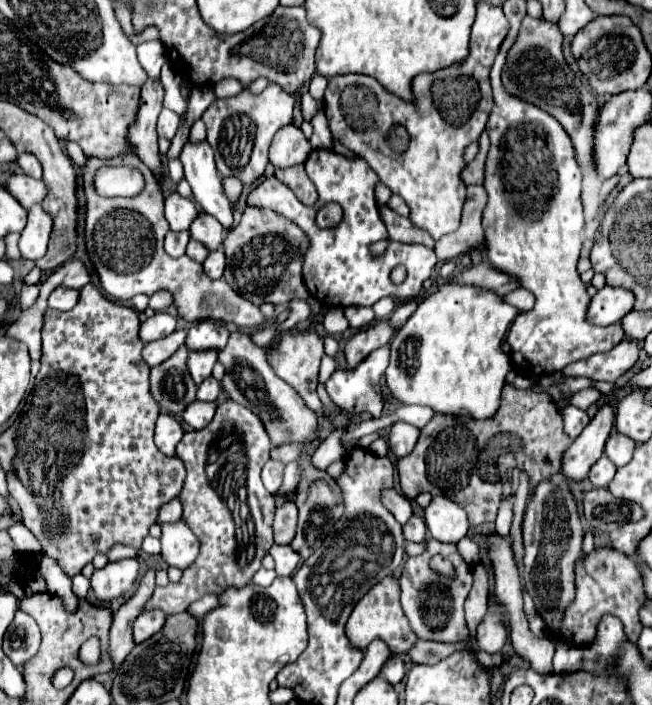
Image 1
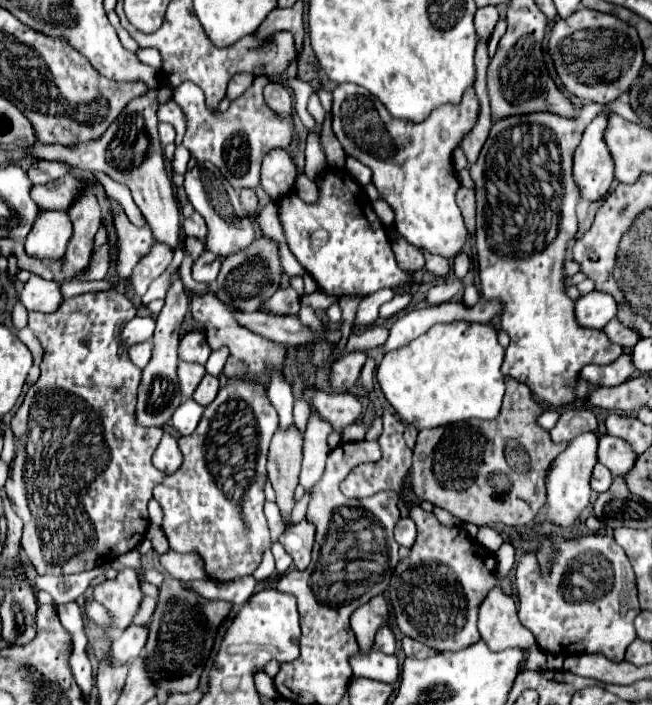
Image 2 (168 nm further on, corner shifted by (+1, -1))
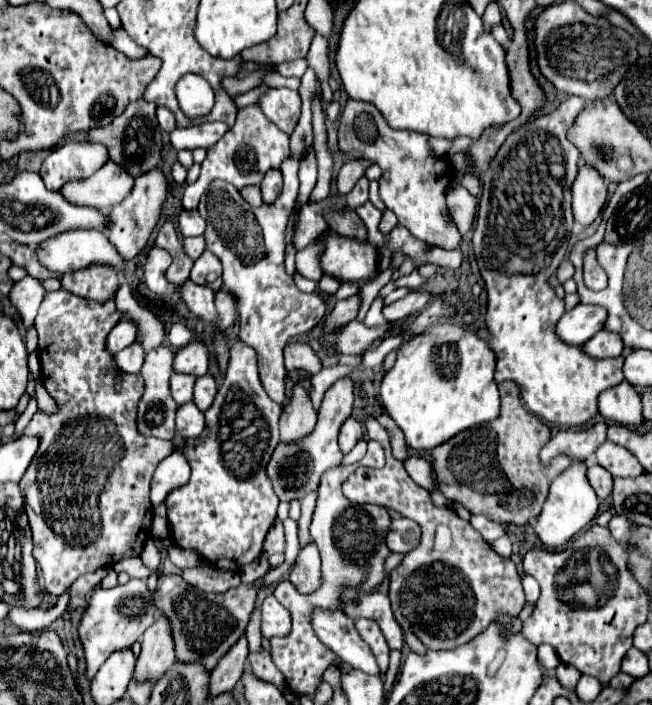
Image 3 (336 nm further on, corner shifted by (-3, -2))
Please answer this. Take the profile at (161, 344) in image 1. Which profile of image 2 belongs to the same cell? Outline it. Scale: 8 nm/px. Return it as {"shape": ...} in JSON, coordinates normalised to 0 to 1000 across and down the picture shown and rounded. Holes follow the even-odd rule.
{"shape":[[[216,485],[216,488],[207,488],[207,491],[198,494],[198,508],[213,522],[222,522],[225,513],[232,511],[232,499],[235,499],[235,488],[232,485]]]}

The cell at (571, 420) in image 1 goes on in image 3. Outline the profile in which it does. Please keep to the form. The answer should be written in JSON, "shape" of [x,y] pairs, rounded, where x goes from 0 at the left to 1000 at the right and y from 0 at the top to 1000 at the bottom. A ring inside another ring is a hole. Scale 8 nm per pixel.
{"shape":[[[916,600],[900,611],[860,609],[842,628],[830,637],[827,651],[833,657],[854,645],[870,645],[879,657],[903,657],[922,628],[931,626],[931,603]]]}

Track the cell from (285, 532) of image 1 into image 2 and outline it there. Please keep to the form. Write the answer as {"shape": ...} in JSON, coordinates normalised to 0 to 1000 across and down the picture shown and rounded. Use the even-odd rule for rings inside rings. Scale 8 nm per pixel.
{"shape":[[[449,604],[443,613],[425,610],[410,652],[410,672],[425,701],[425,718],[431,723],[437,746],[443,746],[446,723],[452,721],[452,689],[459,687],[462,667],[462,618]]]}

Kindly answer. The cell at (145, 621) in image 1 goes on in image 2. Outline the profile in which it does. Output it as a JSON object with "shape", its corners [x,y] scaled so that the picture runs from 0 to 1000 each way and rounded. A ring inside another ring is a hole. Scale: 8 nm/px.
{"shape":[[[201,885],[186,896],[183,905],[173,908],[170,933],[179,939],[195,939],[201,933],[210,933],[225,911],[225,902],[229,902],[229,888]]]}

